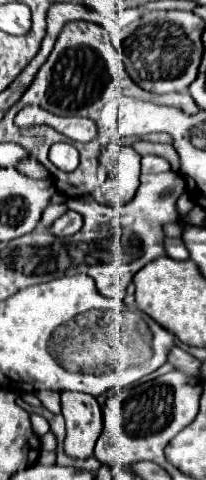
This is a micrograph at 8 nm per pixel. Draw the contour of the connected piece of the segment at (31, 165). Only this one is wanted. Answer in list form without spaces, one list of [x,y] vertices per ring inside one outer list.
[[[33,158],[23,159],[17,164],[16,168],[30,178],[43,179],[44,176],[44,179],[46,179],[49,177],[47,169]]]

